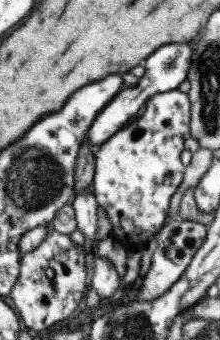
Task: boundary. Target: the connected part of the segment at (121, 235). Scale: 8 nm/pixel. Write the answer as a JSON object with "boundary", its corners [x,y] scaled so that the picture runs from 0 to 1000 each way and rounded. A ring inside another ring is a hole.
{"boundary":[[[777,262],[736,274],[709,274],[691,279],[682,291],[655,306],[655,329],[645,338],[618,341],[605,353],[591,353],[564,374],[555,374],[536,388],[509,394],[477,412],[455,429],[423,447],[423,526],[409,541],[432,591],[450,612],[464,612],[491,638],[505,659],[500,694],[518,709],[541,712],[582,738],[641,735],[664,712],[695,703],[709,682],[732,671],[750,644],[759,644],[764,591],[773,576],[791,571],[800,553],[823,538],[832,521],[836,485],[818,479],[814,453],[836,435],[841,406],[859,403],[859,297],[850,276],[814,271],[805,262]]]}

